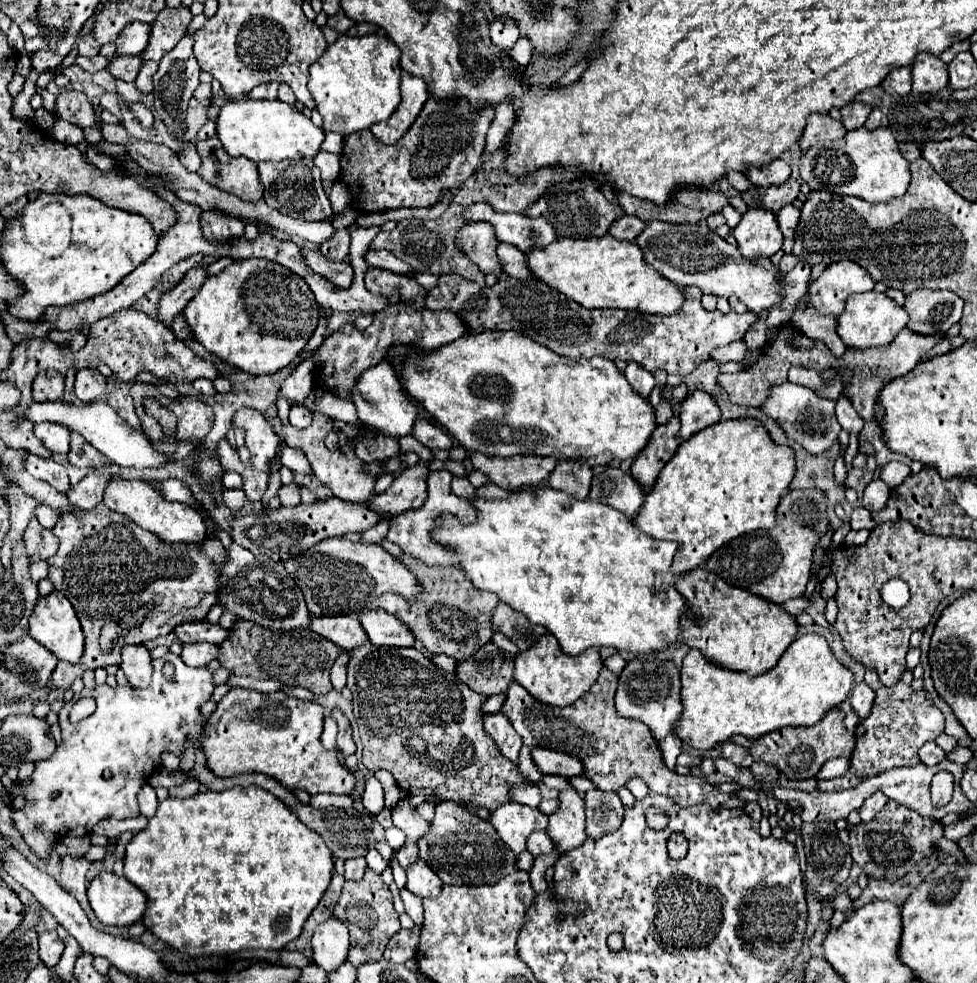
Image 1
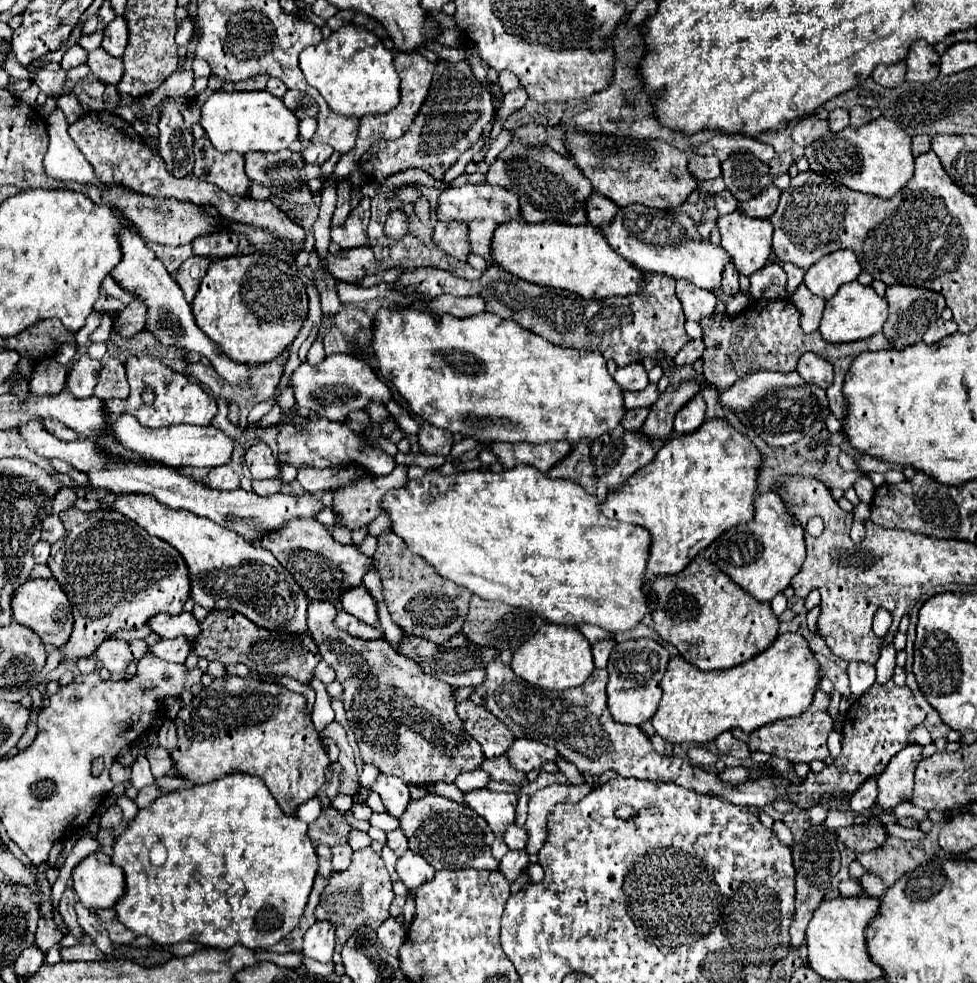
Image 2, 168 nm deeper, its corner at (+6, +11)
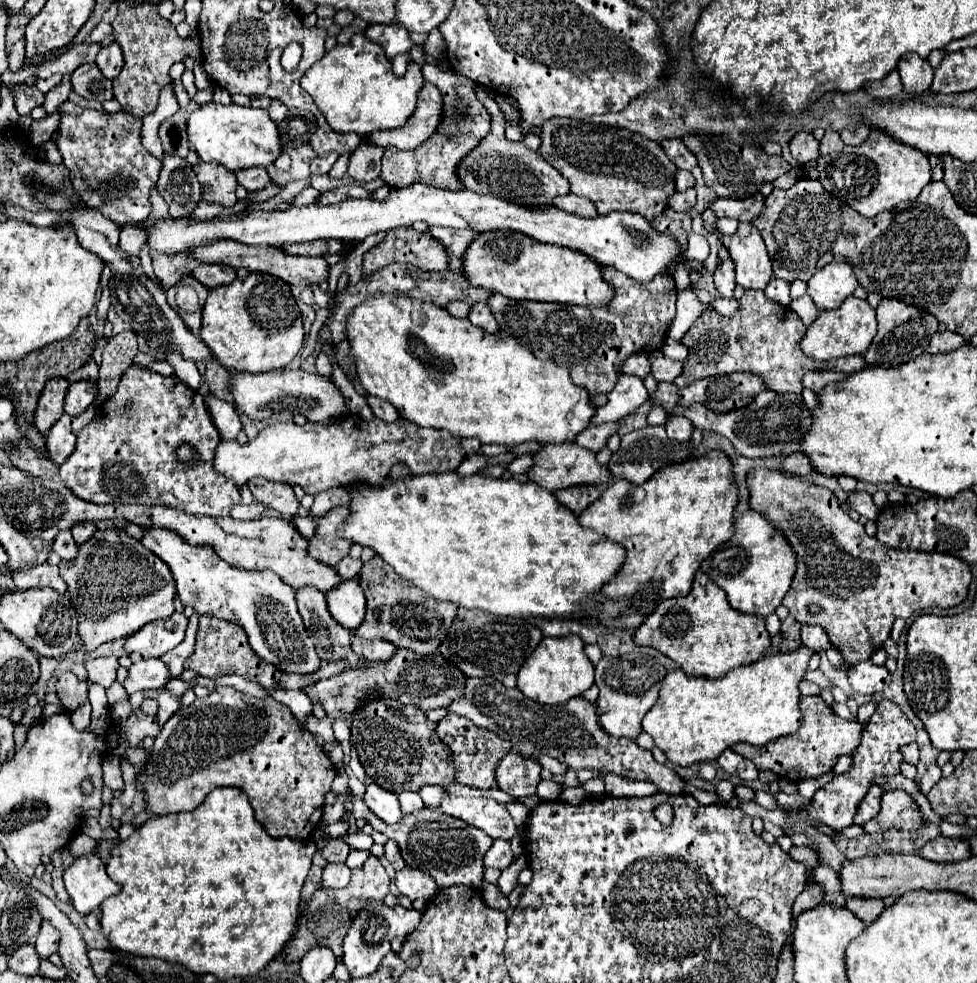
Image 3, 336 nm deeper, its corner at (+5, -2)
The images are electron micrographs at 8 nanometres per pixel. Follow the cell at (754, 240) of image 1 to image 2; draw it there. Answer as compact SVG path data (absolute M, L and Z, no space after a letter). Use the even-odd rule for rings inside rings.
M736 210L718 218L718 230L722 234L722 248L732 256L740 274L750 276L766 264L774 234L770 220L748 218Z

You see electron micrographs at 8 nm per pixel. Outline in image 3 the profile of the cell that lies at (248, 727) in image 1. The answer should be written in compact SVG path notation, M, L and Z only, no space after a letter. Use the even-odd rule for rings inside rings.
M223 687L213 691L207 699L195 699L193 705L181 707L163 725L147 753L147 763L141 767L137 783L145 793L147 811L153 815L193 811L215 787L237 787L245 791L255 811L255 819L273 839L289 837L293 841L305 841L319 827L325 795L331 791L333 777L335 767L331 759L309 731L297 727L297 719L289 707L271 697L251 701L245 693Z

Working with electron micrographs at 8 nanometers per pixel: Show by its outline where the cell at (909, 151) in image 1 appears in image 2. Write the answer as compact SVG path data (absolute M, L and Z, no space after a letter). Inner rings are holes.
M914 136L912 138L912 152L914 156L924 154L930 150L930 136Z

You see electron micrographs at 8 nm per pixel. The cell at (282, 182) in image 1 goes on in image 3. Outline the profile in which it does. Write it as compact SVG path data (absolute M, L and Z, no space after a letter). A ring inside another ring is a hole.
M251 167L245 171L237 171L235 177L237 177L237 183L243 185L247 191L259 191L271 183L269 175L263 167Z

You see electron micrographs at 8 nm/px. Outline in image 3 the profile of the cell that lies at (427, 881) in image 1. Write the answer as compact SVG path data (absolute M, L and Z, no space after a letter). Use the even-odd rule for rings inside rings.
M405 867L405 869L397 871L395 885L397 885L399 893L409 897L411 901L415 901L415 899L429 901L439 891L439 887L437 887L437 883L433 883L431 875L419 871L419 869L413 869L413 867Z

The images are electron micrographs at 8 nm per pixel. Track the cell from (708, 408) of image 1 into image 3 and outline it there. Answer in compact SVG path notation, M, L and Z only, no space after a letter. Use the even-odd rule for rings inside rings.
M679 415L669 417L667 423L665 423L665 429L667 429L667 435L671 439L677 439L677 441L689 441L691 433L693 433L691 421L685 419L685 417L679 417Z

